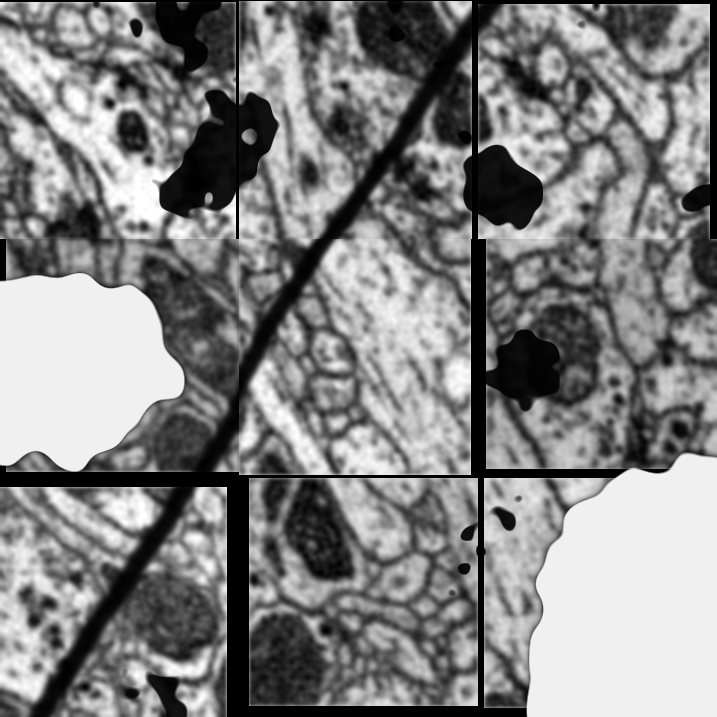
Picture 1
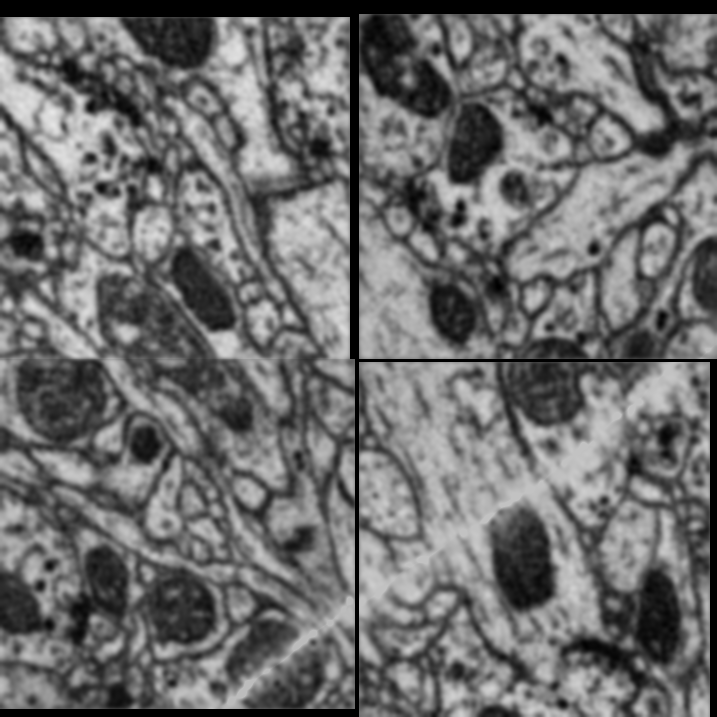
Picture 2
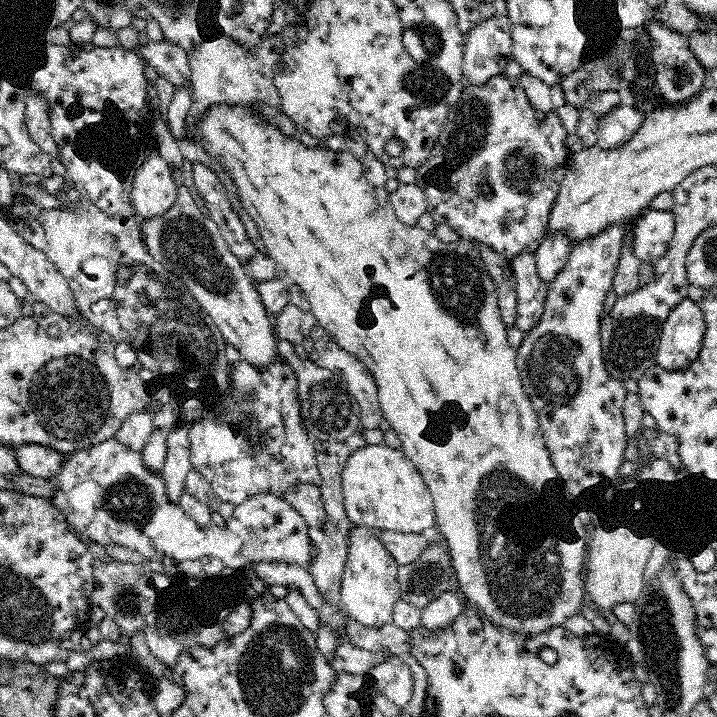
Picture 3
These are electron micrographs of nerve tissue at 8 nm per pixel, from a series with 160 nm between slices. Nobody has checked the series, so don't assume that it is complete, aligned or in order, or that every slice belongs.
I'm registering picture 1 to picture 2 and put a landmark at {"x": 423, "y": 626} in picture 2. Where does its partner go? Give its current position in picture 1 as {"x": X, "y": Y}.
{"x": 426, "y": 611}

